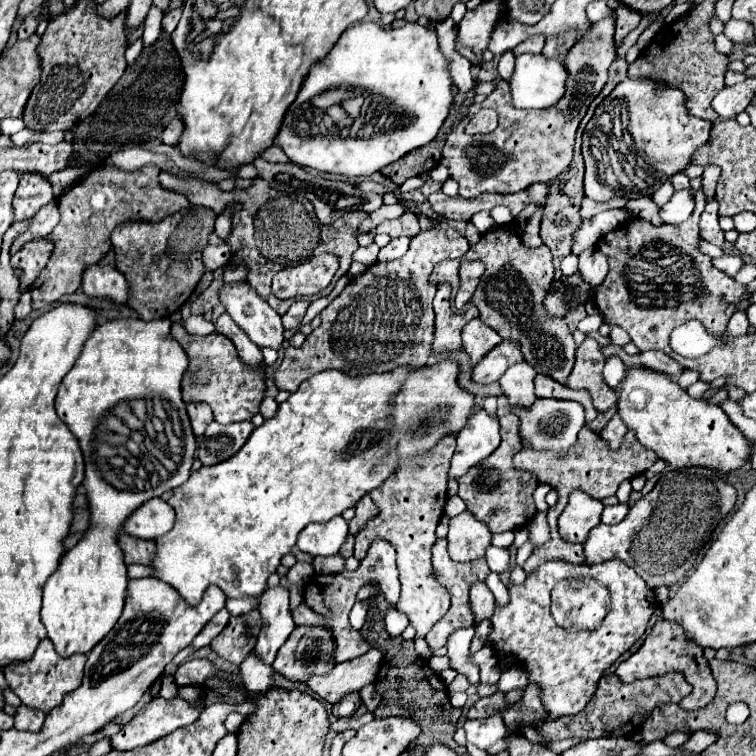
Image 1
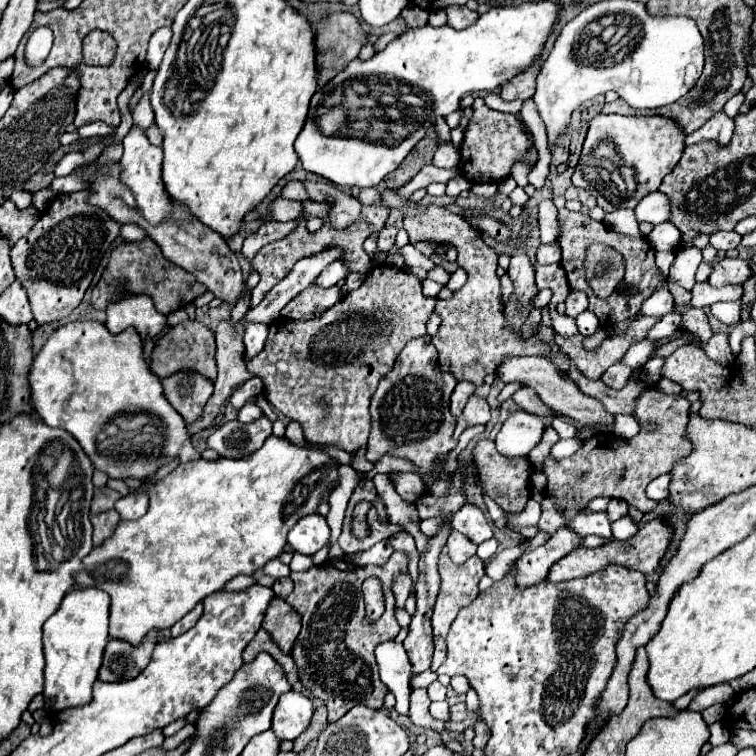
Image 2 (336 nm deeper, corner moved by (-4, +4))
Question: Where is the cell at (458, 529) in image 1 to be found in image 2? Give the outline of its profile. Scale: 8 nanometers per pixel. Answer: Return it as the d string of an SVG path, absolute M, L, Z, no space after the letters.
M452 530L446 546L448 546L448 556L452 558L454 564L464 564L472 554L476 554L476 546L456 530Z

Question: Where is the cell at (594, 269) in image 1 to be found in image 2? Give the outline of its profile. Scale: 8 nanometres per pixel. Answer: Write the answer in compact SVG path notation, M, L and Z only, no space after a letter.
M572 292L568 298L566 298L566 316L570 318L576 318L580 312L584 312L588 308L588 296L584 292Z

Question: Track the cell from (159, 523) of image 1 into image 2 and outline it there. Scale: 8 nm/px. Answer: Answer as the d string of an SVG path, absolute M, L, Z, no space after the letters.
M130 492L128 496L120 498L114 504L114 508L124 520L138 520L148 510L148 494L146 492Z

